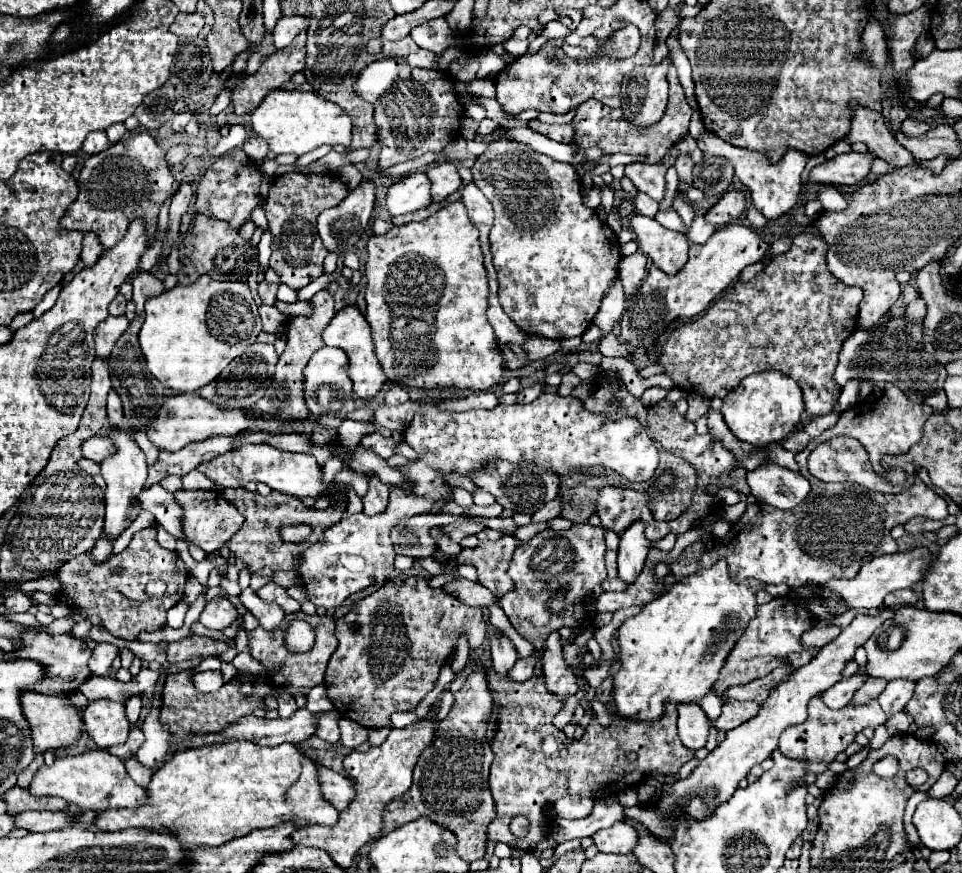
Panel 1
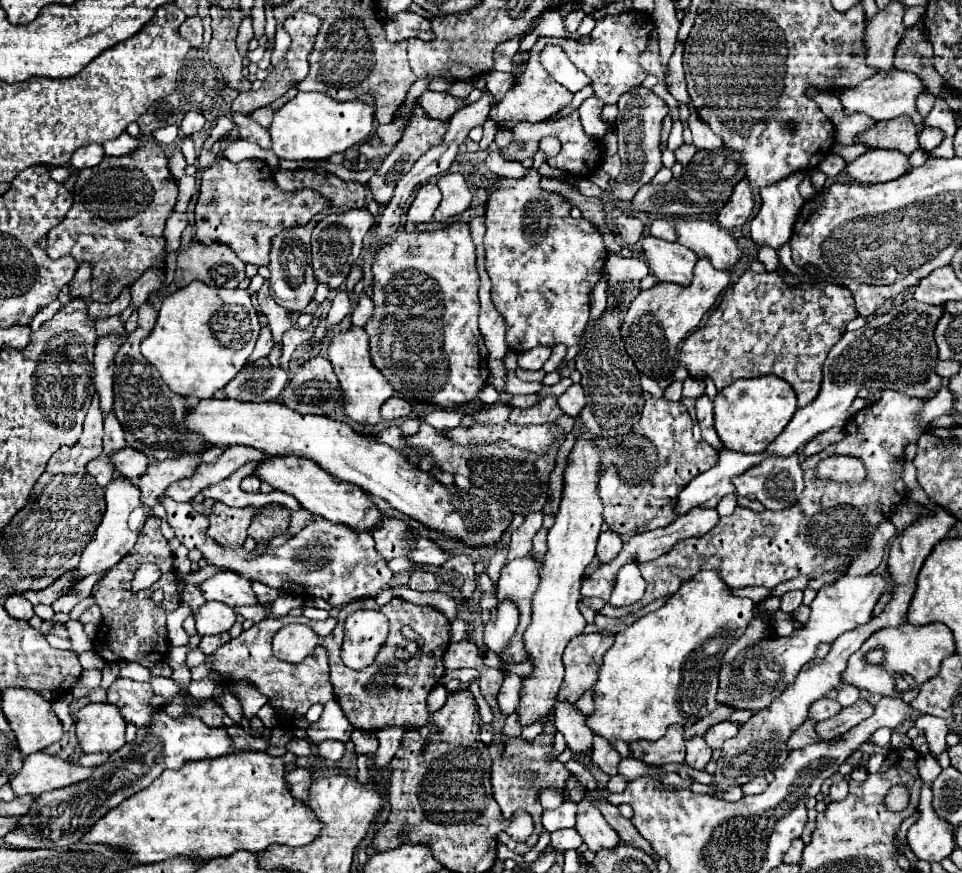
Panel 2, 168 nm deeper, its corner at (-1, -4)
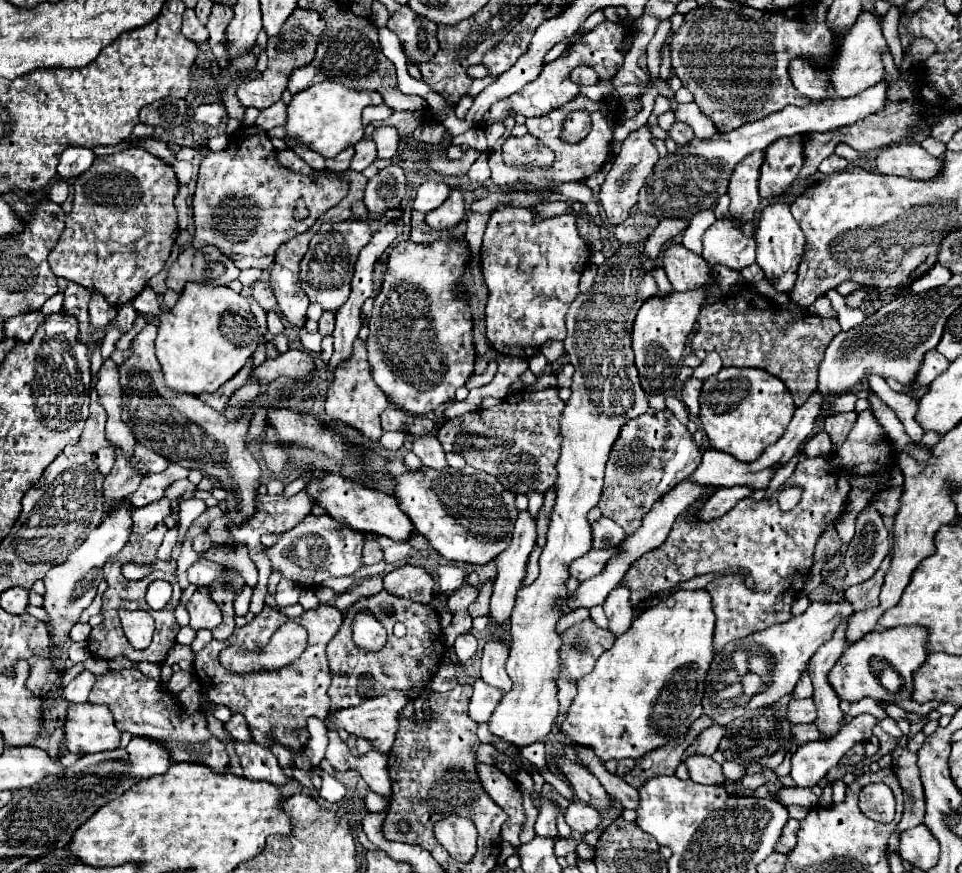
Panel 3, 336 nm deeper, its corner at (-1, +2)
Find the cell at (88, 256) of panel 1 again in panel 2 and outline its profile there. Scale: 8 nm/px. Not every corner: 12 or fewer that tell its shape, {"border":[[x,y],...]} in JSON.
{"border":[[78,266],[72,282],[72,298],[90,298],[92,270]]}

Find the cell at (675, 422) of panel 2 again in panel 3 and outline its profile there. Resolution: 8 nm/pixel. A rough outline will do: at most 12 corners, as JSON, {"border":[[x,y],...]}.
{"border":[[670,410],[628,420],[602,516],[636,532],[702,452]]}

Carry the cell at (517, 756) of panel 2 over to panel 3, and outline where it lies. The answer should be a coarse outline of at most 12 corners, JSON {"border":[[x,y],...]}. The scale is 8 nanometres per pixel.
{"border":[[478,764],[486,794],[508,814],[502,840],[520,844],[524,822],[518,782],[496,766]]}

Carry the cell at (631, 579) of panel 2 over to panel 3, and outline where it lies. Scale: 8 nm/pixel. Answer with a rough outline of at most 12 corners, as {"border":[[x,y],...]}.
{"border":[[616,586],[604,602],[608,630],[624,634],[634,620],[630,590]]}

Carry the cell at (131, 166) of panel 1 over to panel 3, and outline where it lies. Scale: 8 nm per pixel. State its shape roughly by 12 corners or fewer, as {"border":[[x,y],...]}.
{"border":[[98,156],[50,270],[122,306],[178,236],[172,166]]}

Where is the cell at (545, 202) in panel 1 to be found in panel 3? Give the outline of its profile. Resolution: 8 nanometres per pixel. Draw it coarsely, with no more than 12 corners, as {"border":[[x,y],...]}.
{"border":[[492,212],[486,338],[530,360],[566,338],[588,254],[574,214]]}

